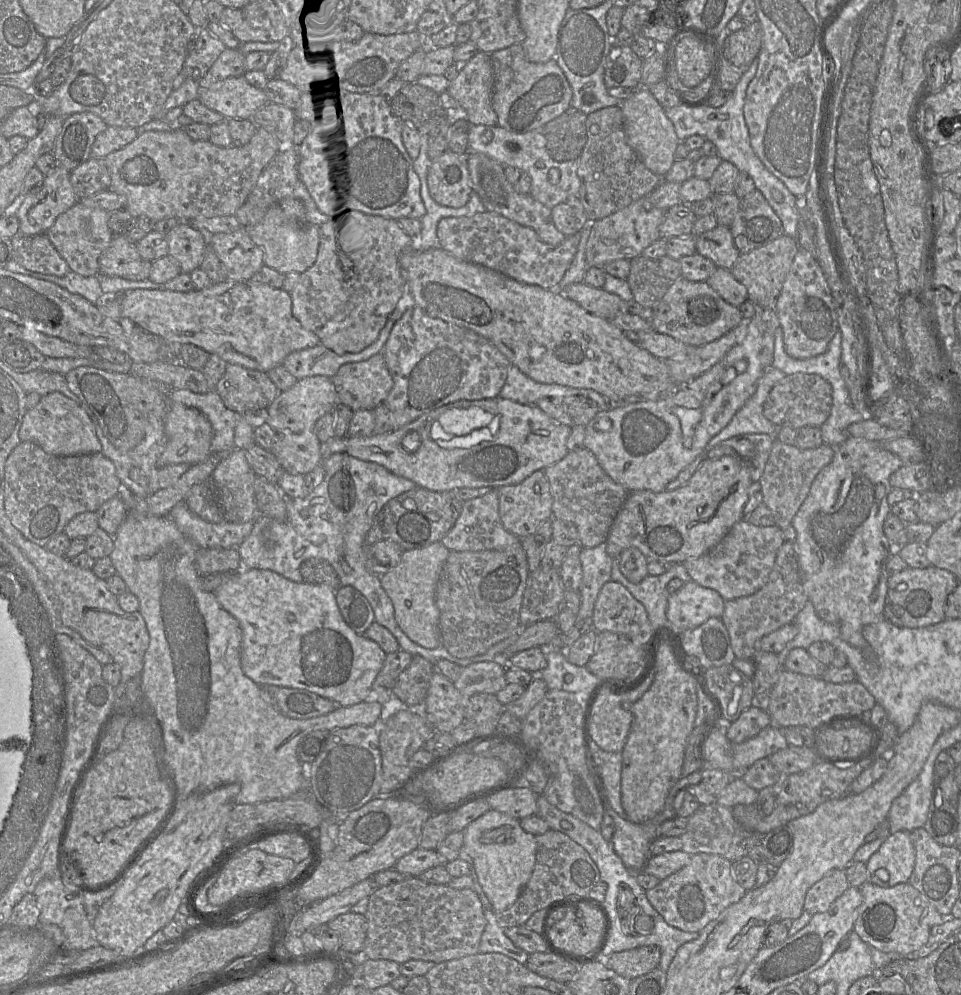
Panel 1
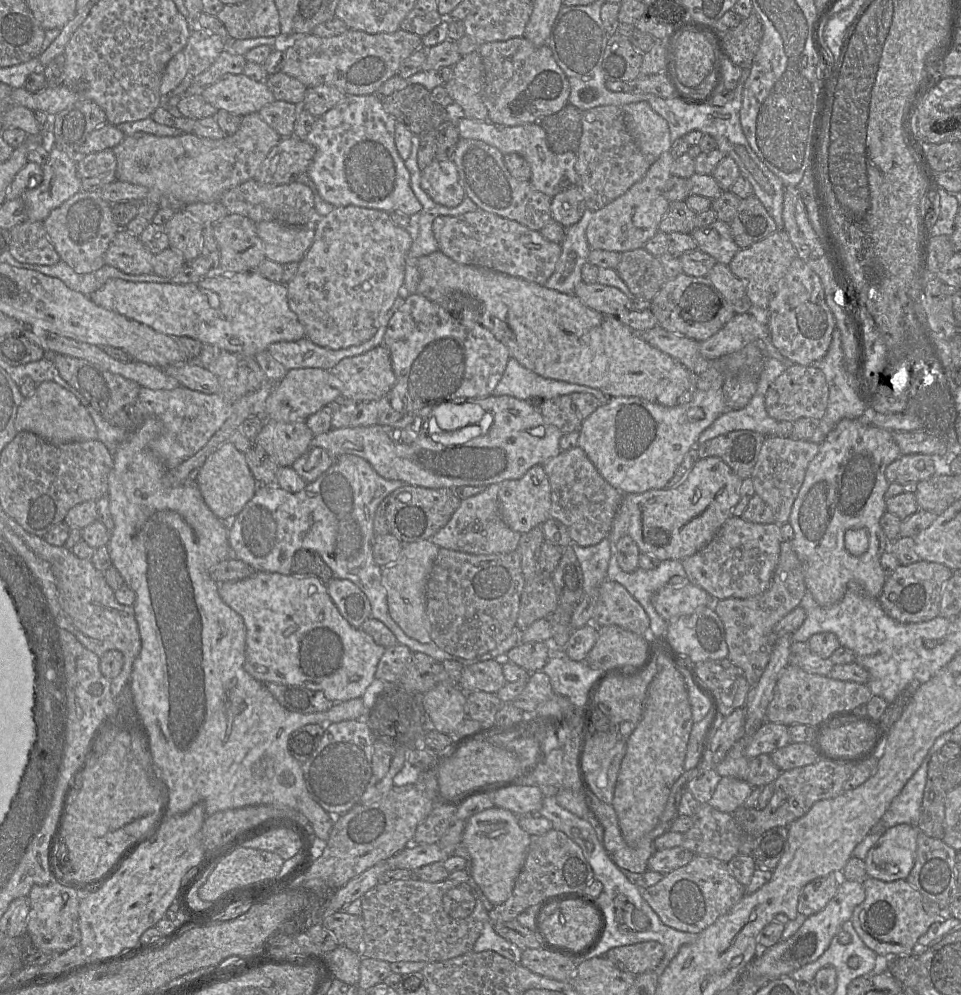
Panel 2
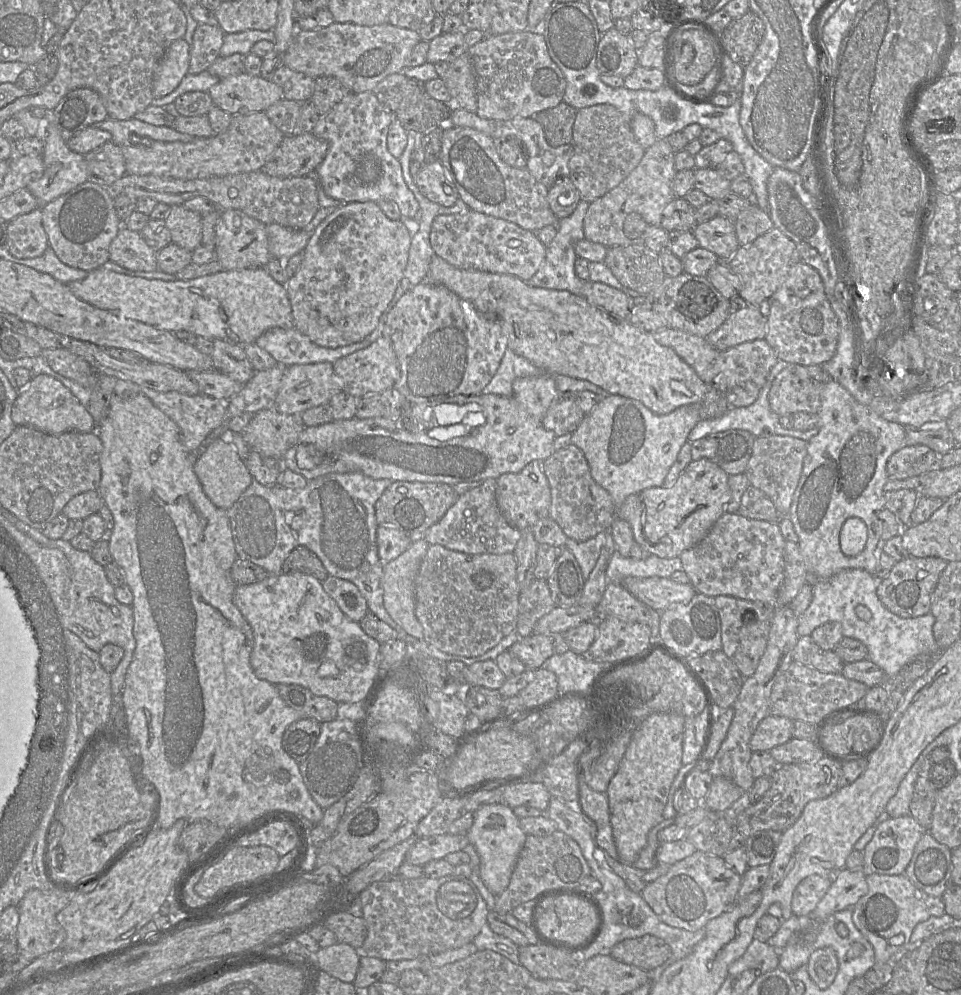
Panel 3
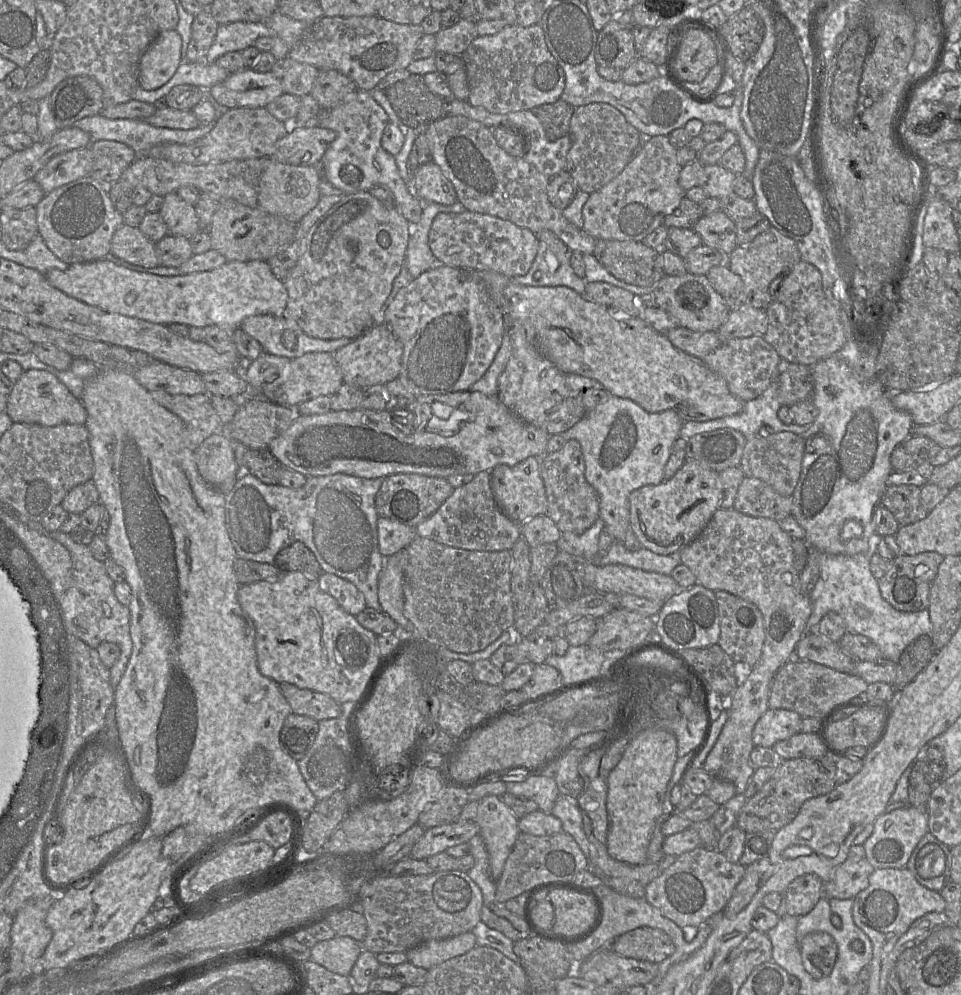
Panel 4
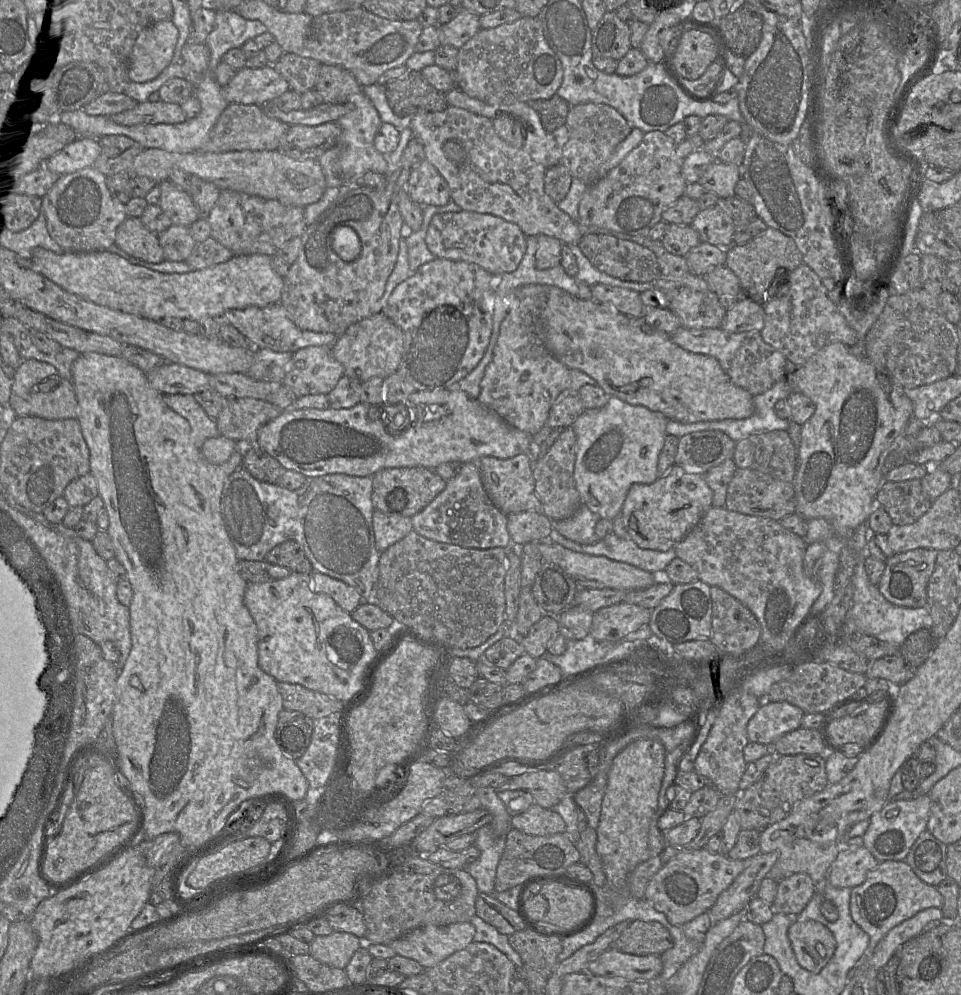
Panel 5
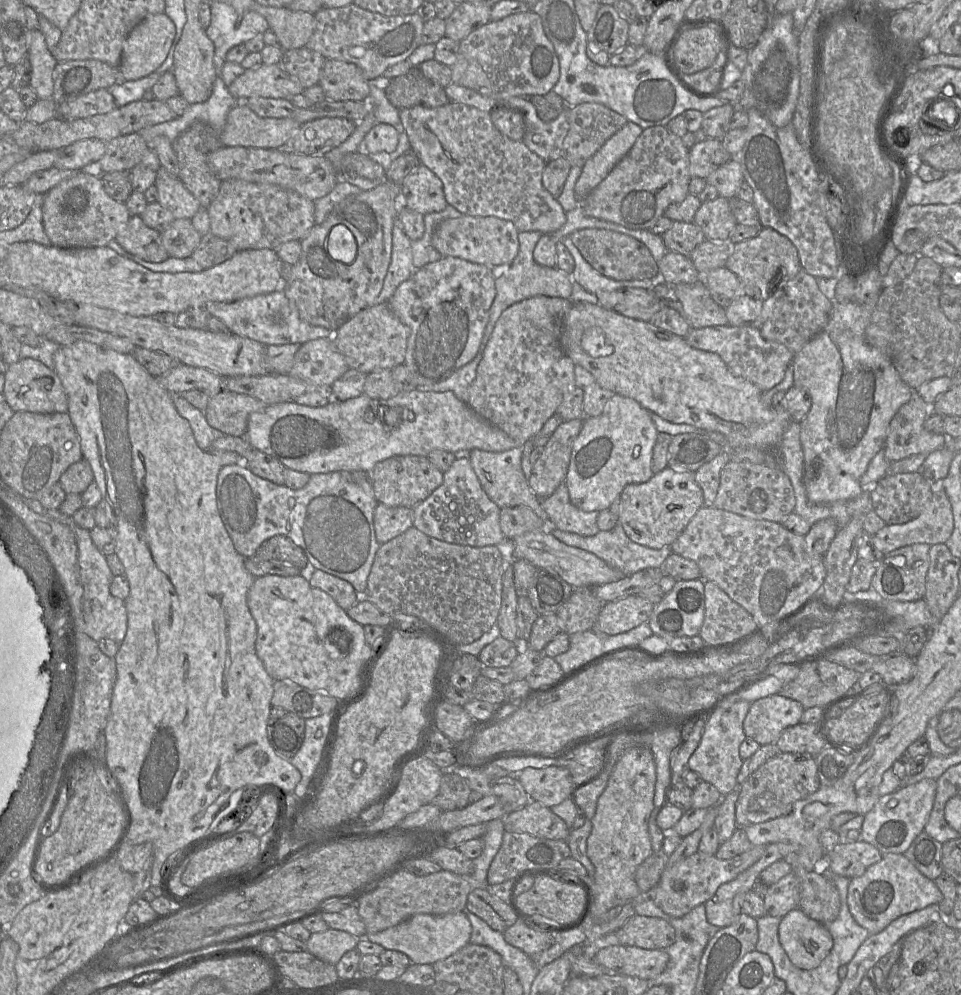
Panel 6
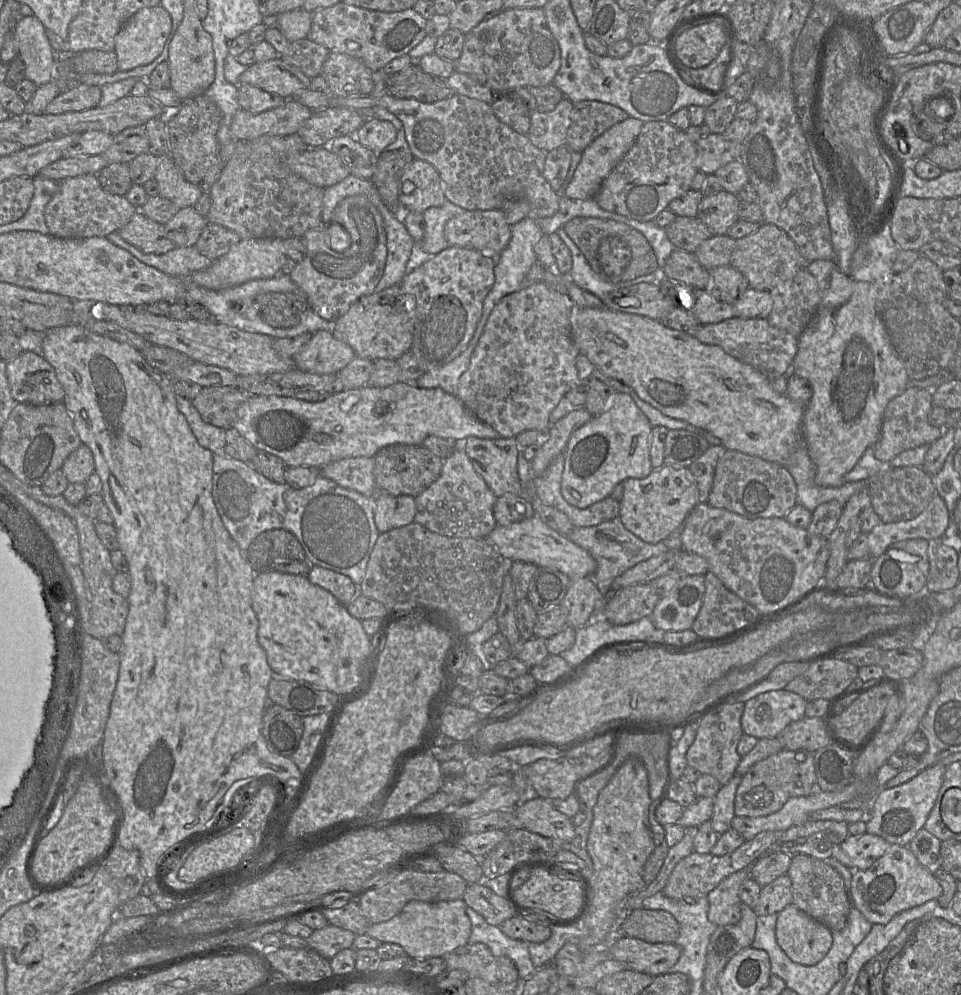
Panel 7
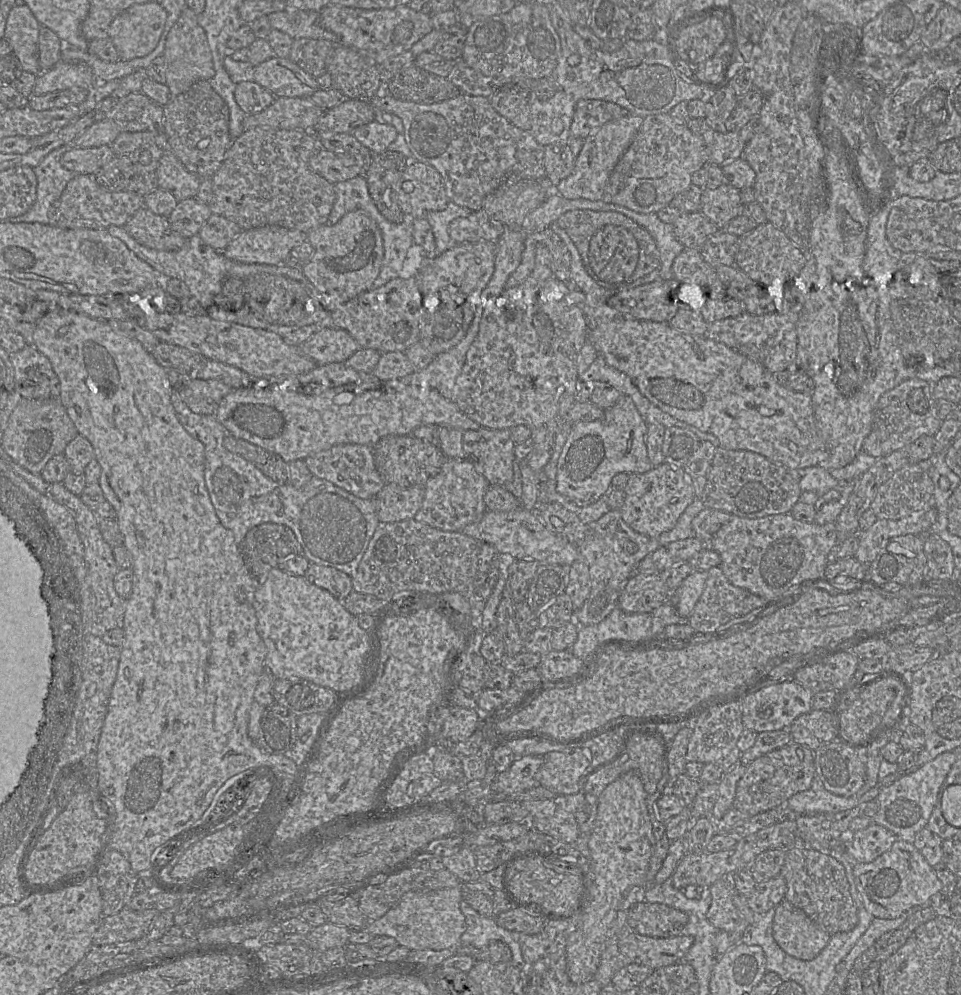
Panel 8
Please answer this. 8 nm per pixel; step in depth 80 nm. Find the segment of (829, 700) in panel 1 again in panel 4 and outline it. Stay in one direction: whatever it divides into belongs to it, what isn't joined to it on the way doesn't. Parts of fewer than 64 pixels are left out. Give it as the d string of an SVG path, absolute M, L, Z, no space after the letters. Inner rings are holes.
M810 660L788 661L776 674L769 697L769 708L788 709L804 717L821 718L836 705L866 692L869 684L861 677L837 671Z

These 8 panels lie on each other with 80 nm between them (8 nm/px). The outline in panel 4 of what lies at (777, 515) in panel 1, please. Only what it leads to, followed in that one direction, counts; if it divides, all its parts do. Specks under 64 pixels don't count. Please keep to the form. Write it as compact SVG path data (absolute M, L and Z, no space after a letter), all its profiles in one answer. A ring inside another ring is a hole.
M789 431L759 433L747 441L739 466L746 476L765 481L783 496L792 496L801 475L804 451L802 435Z

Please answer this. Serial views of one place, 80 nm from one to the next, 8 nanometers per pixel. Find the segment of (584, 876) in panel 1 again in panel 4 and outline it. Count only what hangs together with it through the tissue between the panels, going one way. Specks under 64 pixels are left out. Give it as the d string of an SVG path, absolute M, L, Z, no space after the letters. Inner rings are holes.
M563 831L550 836L534 836L519 833L510 852L500 879L496 882L495 902L504 904L508 900L526 893L526 897L548 885L574 883L574 877L587 869L587 860L575 840Z

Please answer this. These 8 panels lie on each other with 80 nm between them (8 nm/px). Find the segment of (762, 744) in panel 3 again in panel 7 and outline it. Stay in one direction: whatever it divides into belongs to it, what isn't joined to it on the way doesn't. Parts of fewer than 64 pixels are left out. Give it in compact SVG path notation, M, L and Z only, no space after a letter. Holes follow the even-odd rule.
M786 689L767 691L745 702L743 733L757 739L777 737L789 724L804 717L808 701Z

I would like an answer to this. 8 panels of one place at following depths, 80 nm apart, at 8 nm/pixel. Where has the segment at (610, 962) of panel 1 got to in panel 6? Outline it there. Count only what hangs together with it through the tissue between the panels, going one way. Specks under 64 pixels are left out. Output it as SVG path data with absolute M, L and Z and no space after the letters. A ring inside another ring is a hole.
M635 914L615 933L605 935L595 943L582 945L583 955L595 955L600 949L608 945L635 946L648 950L666 949L675 942L675 930L673 926L664 919L650 916L640 916Z

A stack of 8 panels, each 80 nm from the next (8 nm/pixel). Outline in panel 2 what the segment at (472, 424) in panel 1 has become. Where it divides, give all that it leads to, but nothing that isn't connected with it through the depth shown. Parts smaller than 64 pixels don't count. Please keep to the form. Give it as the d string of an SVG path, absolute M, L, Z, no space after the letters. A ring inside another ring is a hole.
M444 402L433 409L439 427L444 431L455 431L466 426L479 425L486 411L475 403L455 404Z

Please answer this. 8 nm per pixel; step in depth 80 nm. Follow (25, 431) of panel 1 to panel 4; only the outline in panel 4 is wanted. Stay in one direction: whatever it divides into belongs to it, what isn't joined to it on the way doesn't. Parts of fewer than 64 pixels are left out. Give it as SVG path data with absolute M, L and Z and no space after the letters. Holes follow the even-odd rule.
M46 370L24 371L10 390L7 412L13 423L56 426L60 424L85 425L87 412L81 400L53 374Z

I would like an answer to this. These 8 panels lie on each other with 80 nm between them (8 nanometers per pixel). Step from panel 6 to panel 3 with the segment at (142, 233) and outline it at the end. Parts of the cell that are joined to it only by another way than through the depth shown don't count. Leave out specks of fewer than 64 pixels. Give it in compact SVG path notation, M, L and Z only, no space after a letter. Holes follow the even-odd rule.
M121 227L109 247L109 260L133 271L155 271L157 252L143 239L140 232Z

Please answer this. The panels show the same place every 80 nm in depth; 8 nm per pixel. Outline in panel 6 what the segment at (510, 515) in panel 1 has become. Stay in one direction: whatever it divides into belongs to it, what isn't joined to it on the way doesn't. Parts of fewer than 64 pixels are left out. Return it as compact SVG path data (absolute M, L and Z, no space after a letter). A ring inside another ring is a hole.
M517 446L502 452L473 449L466 454L470 459L481 486L498 507L502 509L520 505L528 506L548 525L548 515L541 506L540 498L531 490L528 478L522 470L522 447Z

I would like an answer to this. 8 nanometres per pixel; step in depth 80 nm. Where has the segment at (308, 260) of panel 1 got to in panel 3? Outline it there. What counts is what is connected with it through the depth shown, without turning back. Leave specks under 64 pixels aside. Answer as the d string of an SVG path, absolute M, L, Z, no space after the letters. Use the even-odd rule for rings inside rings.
M277 223L267 224L266 232L272 258L283 261L302 253L311 235L303 229L291 229Z

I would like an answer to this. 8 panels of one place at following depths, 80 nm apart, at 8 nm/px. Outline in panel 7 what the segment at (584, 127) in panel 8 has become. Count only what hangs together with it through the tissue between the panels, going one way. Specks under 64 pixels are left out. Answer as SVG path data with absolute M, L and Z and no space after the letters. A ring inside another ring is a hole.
M599 101L574 104L566 146L573 152L583 152L596 138L629 115L619 107Z

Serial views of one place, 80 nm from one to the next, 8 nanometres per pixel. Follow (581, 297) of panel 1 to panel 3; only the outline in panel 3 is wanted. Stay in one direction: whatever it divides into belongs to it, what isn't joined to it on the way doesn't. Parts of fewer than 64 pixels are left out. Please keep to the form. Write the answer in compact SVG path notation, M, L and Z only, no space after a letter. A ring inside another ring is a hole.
M586 281L581 295L591 304L623 319L628 319L637 307L633 297L601 282Z

